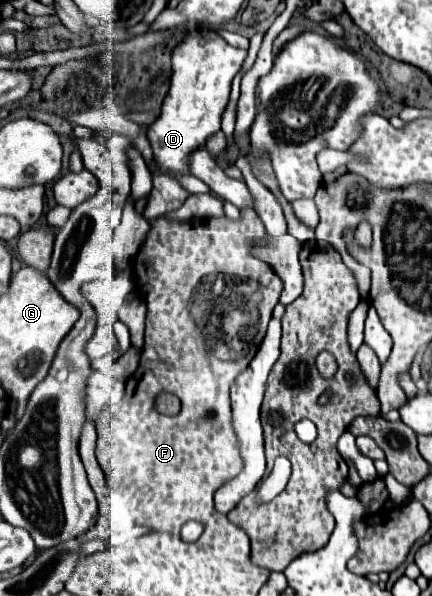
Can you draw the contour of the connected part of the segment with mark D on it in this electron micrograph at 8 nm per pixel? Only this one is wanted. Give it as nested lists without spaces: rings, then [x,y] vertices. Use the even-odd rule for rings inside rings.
[[[195,30],[173,50],[171,88],[163,100],[161,116],[147,130],[153,162],[159,174],[153,174],[153,190],[149,192],[145,212],[169,212],[189,198],[179,176],[191,174],[191,154],[221,130],[221,116],[229,102],[231,80],[241,70],[245,58],[247,50],[229,46],[213,30]]]

